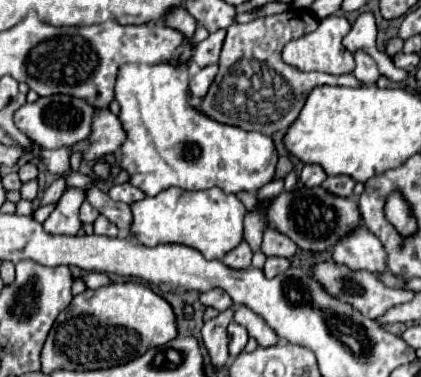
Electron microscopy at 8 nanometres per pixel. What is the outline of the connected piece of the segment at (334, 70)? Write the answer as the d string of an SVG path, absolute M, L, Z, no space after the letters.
M327 16L319 22L317 30L299 38L299 40L291 40L285 48L283 48L283 60L289 64L289 66L295 66L297 70L303 70L303 72L311 72L311 70L317 70L317 72L329 72L329 74L351 74L353 68L355 68L355 60L353 60L353 54L347 52L341 44L343 36L351 30L351 24L347 22L347 18L343 16Z

